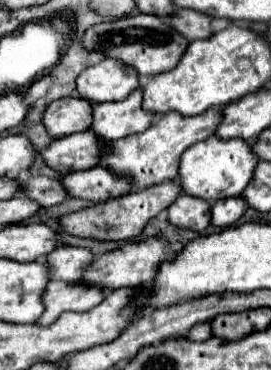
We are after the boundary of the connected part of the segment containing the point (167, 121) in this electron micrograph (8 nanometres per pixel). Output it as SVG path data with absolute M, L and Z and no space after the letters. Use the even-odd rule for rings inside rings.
M207 110L205 114L185 118L177 112L163 114L157 124L151 124L145 132L131 134L127 138L115 140L107 144L107 148L101 150L99 166L111 170L115 176L129 180L133 190L143 190L155 184L169 182L177 176L177 166L179 166L179 156L183 150L193 146L195 142L201 142L209 138L219 124L219 110Z

